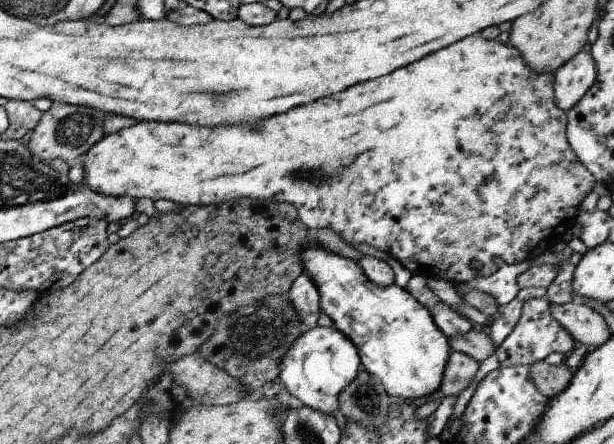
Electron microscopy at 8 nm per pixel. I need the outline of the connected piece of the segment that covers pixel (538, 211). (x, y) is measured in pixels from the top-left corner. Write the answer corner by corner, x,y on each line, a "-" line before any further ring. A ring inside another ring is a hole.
467,36
417,62
397,68
387,76
381,76
377,80
369,80
365,84
351,86
333,96
315,100
315,102
311,102
311,108
309,108
309,104
305,104
295,110
287,110
279,116
269,116
263,120
263,132
261,132
261,120
257,120
251,126
233,124
231,128
217,126
215,130
213,128
197,130
195,126
189,126
189,124
141,122
141,124
134,124
117,132
106,134
83,155
83,183
99,194
114,197
127,195
135,200
141,197
152,201
163,198
181,206
217,205
217,202
243,196
255,200
267,199
277,203
287,203
296,208
298,219
310,231
318,228
331,228
353,248
354,244
366,244
387,251
401,264
401,267
410,272
411,276
419,276
424,279
441,278
454,286
461,285
477,277
488,277
498,269
501,263
517,264
524,260
533,260
547,250
551,251
555,244
563,240
565,232
575,226
580,211
580,200
594,186
593,176
569,148
565,134
566,112
554,104
553,79
554,73
534,73
528,69
517,49
510,44
-
473,262
479,262
478,270
471,267

